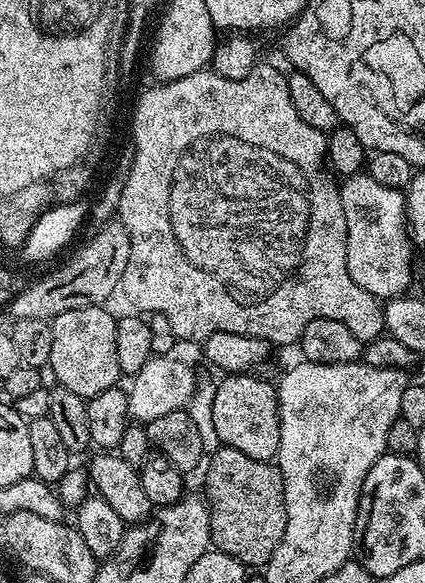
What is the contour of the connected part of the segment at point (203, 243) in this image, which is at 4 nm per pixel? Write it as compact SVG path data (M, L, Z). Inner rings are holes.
M258 63L250 73L243 75L243 79L227 79L206 67L183 79L157 83L157 92L149 93L131 110L137 115L136 130L132 134L133 162L127 165L129 174L123 183L117 212L119 224L129 236L129 258L119 289L137 308L134 310L145 315L167 315L167 323L171 323L171 331L177 338L185 340L186 337L197 343L204 342L213 333L231 331L235 335L258 337L273 347L289 345L292 341L294 344L300 342L303 327L307 327L311 319L335 319L363 343L374 341L385 333L382 302L363 291L347 271L347 219L341 206L338 182L329 178L326 134L315 131L315 127L299 119L299 111L295 111L295 103L291 103L289 78L284 72L281 74L273 65Z

